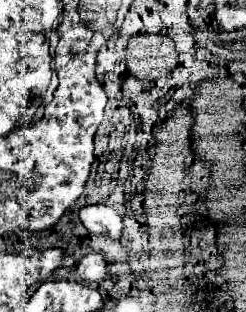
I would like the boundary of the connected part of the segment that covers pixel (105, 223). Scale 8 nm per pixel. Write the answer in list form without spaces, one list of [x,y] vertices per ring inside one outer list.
[[[96,203],[82,207],[80,221],[92,235],[104,235],[110,239],[122,237],[122,217],[108,205]]]

